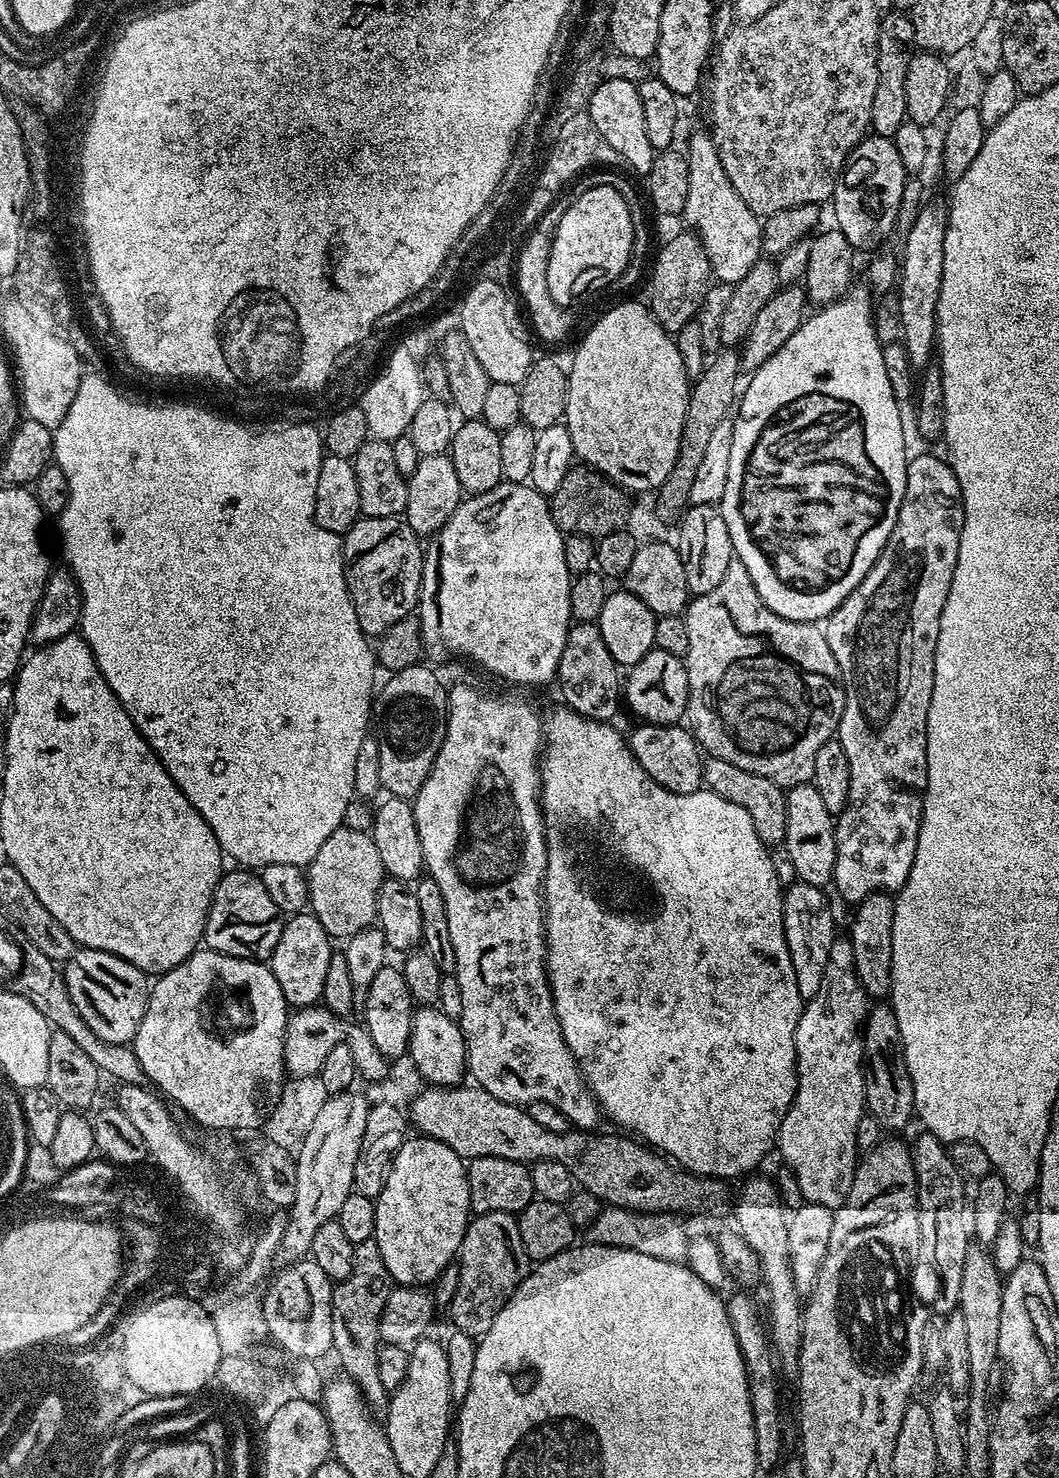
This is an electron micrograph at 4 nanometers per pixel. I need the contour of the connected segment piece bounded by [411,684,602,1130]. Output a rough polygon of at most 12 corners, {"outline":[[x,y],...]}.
{"outline":[[468,684],[411,801],[475,1083],[596,1097],[544,941],[542,716]]}

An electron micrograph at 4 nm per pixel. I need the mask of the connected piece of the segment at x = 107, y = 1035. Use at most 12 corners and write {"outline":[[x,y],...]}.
{"outline":[[77,949],[63,965],[72,1005],[111,1044],[131,1043],[147,975],[117,955]]}

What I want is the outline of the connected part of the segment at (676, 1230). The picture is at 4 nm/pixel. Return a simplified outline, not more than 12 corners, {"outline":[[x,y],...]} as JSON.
{"outline":[[601,1207],[591,1243],[687,1261],[690,1232],[671,1212]]}

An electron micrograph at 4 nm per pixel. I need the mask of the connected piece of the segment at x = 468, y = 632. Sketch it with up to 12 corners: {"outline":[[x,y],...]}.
{"outline":[[501,482],[427,541],[424,652],[556,680],[573,623],[545,493]]}

